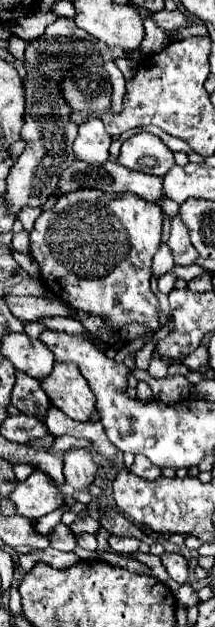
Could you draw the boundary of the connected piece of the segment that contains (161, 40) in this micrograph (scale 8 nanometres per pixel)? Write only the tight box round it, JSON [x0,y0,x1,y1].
[141,19,169,57]

